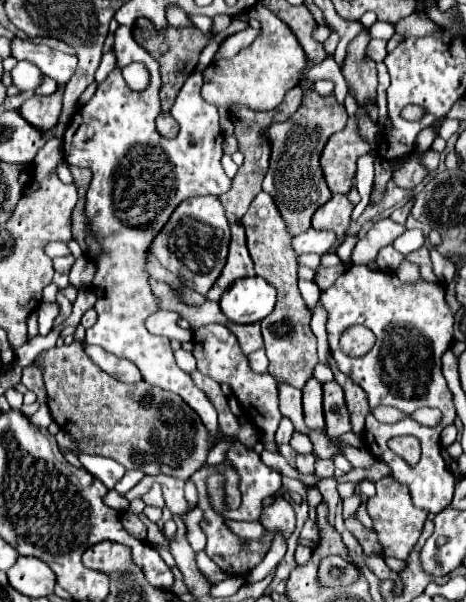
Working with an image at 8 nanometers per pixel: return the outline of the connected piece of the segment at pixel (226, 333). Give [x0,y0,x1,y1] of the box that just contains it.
[193,323,283,451]

